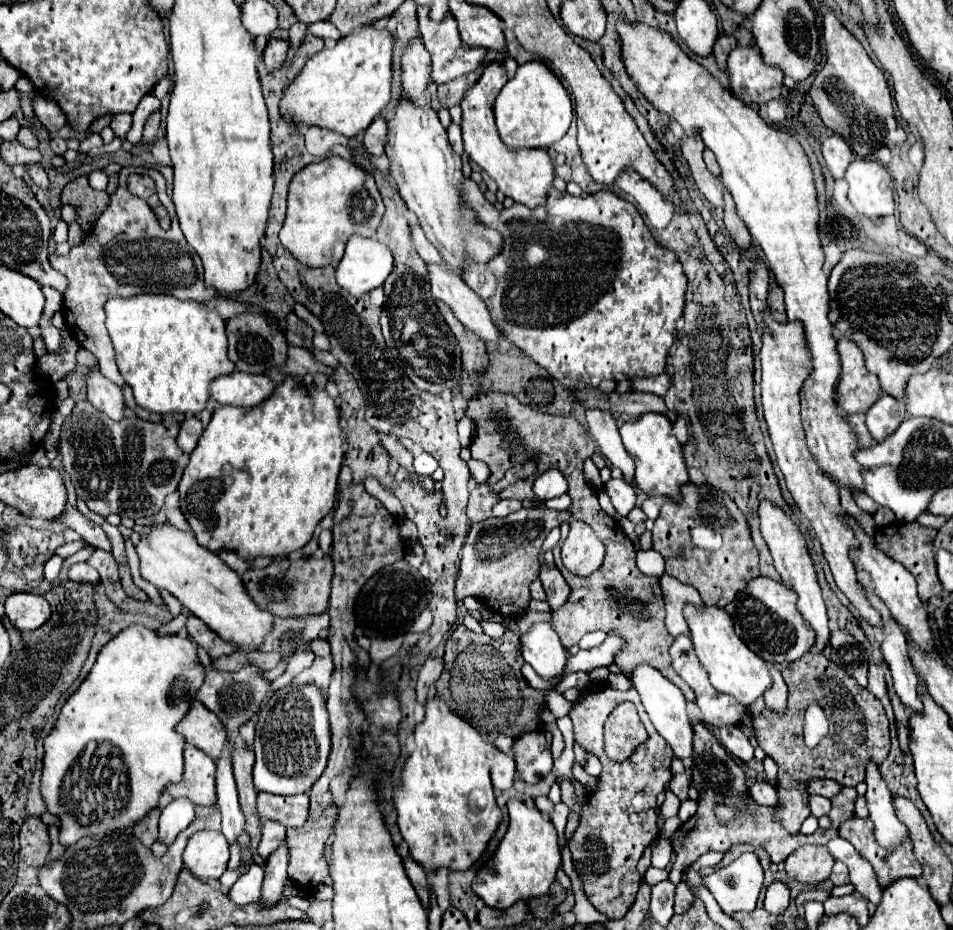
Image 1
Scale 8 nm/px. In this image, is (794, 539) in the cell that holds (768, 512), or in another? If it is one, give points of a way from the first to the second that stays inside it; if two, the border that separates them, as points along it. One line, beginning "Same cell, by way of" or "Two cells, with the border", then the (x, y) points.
Same cell, by way of (790, 530)

